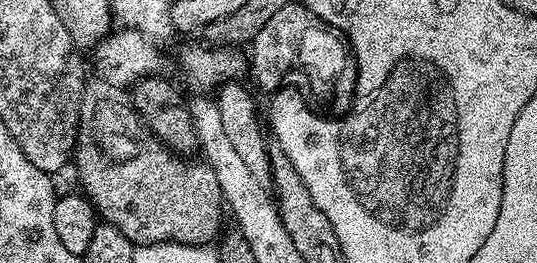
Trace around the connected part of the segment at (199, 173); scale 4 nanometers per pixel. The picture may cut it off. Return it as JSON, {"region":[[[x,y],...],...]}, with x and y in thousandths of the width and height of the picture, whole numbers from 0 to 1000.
{"region":[[[173,300],[160,319],[151,357],[151,411],[147,418],[147,471],[143,483],[143,559],[140,570],[140,627],[143,612],[143,673],[151,684],[156,745],[164,749],[173,772],[173,791],[201,852],[212,856],[222,878],[229,878],[229,894],[236,894],[236,909],[248,920],[250,935],[257,932],[287,932],[298,916],[335,916],[339,924],[382,924],[391,909],[389,897],[402,878],[412,856],[412,795],[415,798],[415,753],[412,745],[412,715],[408,711],[408,681],[400,681],[400,650],[391,627],[384,627],[380,608],[343,612],[335,597],[335,578],[324,574],[317,555],[309,551],[300,525],[285,510],[276,475],[263,452],[263,433],[248,411],[246,395],[236,380],[236,354],[231,335],[207,316]]]}

